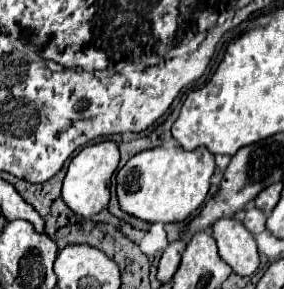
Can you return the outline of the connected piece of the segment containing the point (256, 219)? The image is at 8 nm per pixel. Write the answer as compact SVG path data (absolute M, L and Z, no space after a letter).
M249 208L247 214L245 214L245 220L243 220L245 228L249 232L253 232L253 234L263 232L265 230L265 222L267 222L267 216L261 210L257 210L257 208Z

